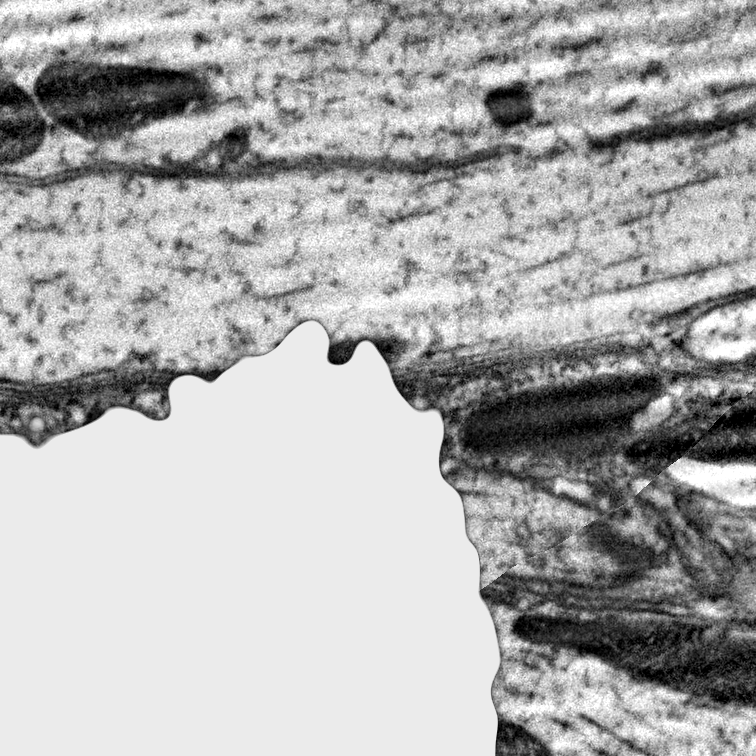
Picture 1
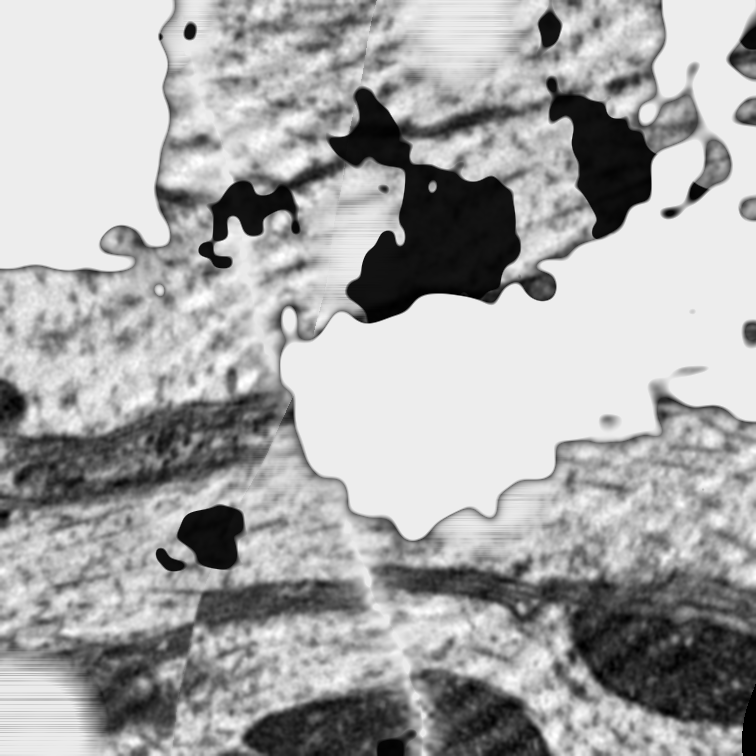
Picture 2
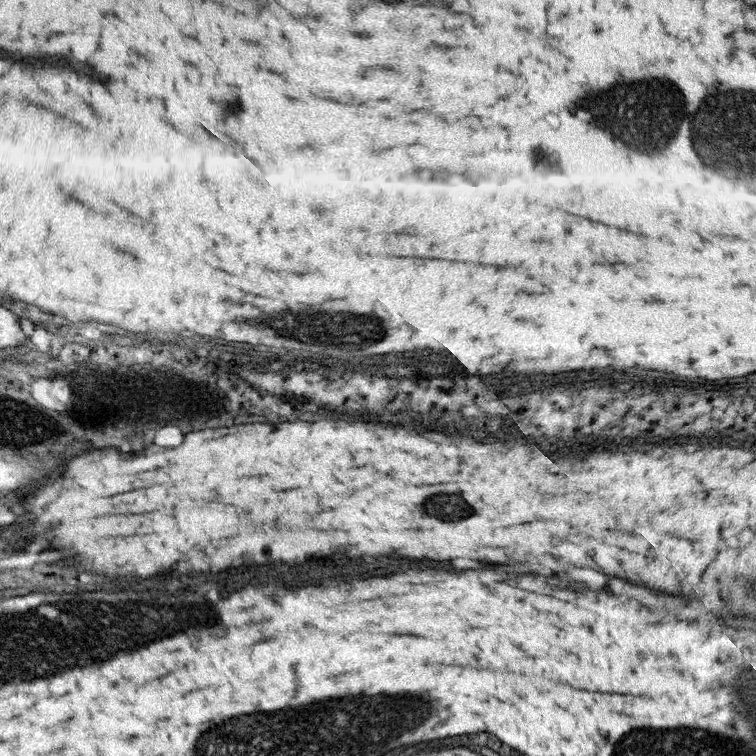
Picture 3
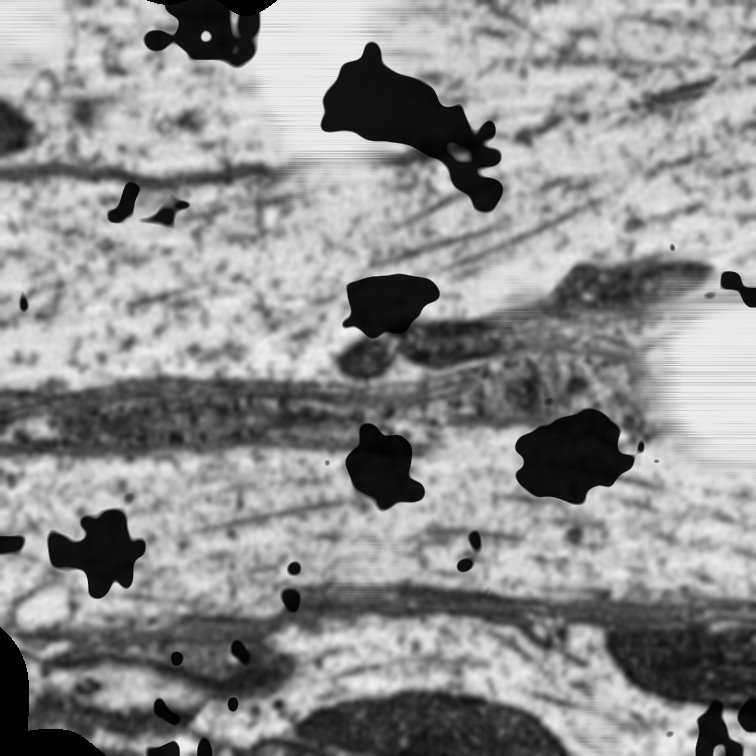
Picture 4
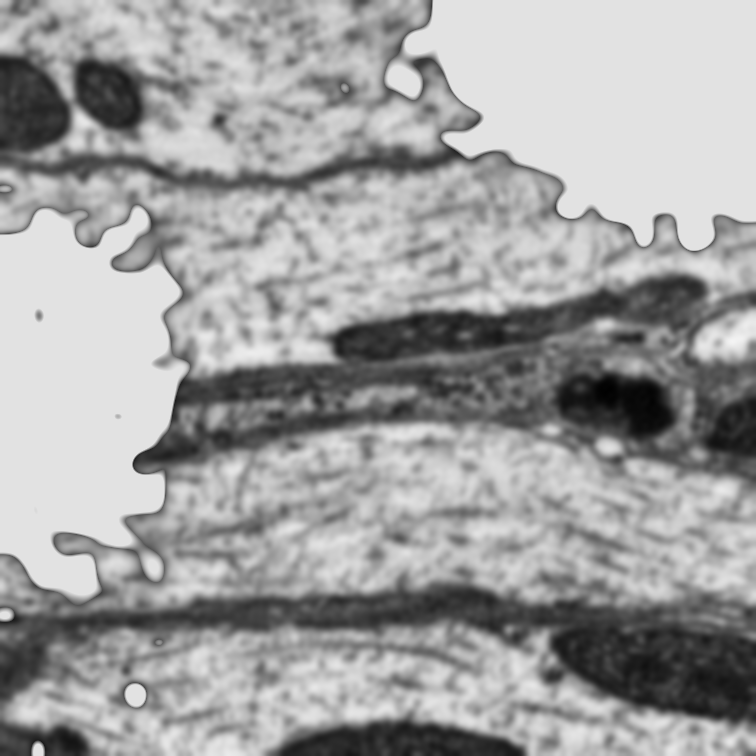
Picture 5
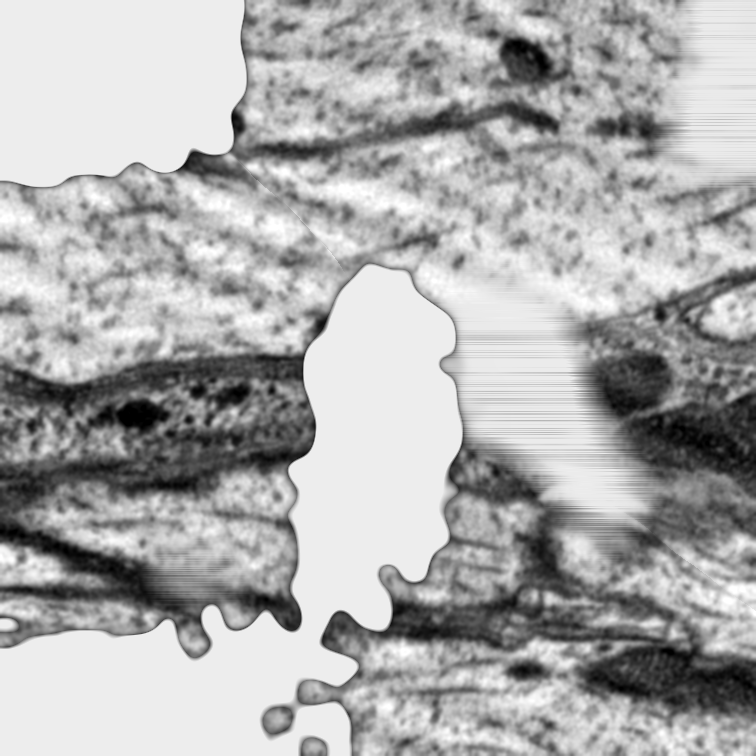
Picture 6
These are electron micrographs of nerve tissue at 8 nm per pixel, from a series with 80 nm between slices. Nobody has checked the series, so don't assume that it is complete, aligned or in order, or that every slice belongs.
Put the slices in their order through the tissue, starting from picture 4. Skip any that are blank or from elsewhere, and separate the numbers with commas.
4, 2, 5, 3, 1, 6

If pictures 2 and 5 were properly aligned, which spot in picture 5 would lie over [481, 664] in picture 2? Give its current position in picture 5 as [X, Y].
[462, 705]

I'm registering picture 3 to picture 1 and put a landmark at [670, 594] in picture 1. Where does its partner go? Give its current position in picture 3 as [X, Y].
[81, 575]

